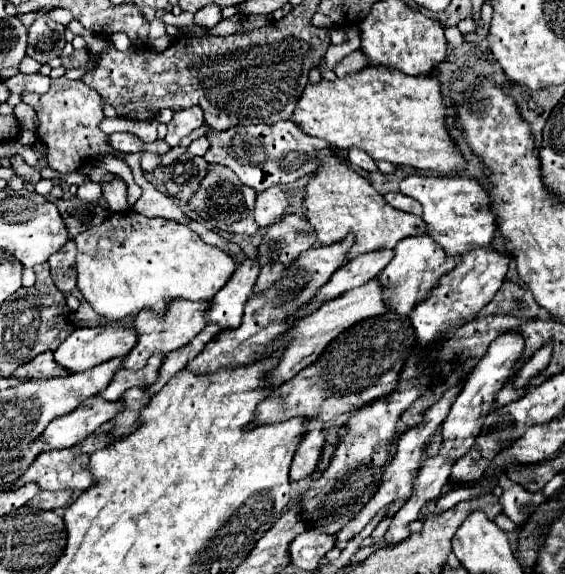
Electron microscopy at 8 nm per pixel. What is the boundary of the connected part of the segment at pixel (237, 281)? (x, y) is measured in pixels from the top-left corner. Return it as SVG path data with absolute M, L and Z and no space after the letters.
M259 258L237 264L225 288L211 300L211 308L207 310L207 324L215 322L223 328L241 324L243 306L247 298L253 294L253 284L257 280L259 268L261 268Z

